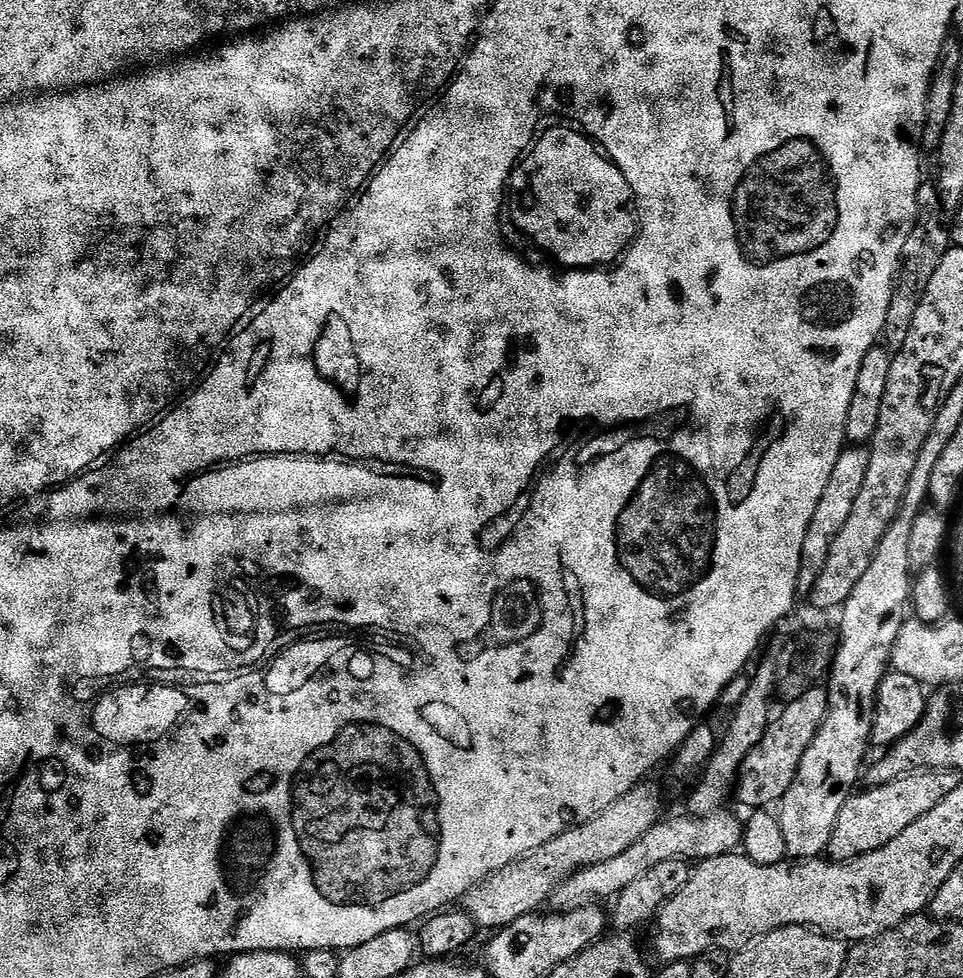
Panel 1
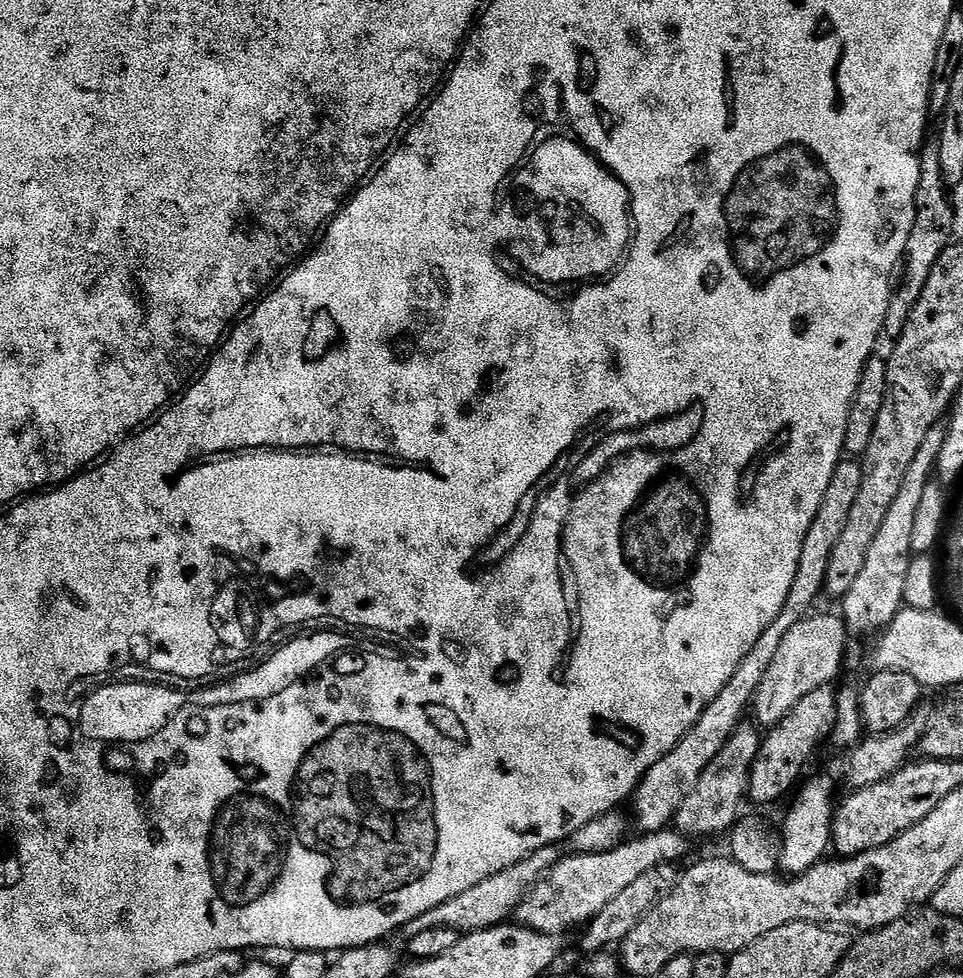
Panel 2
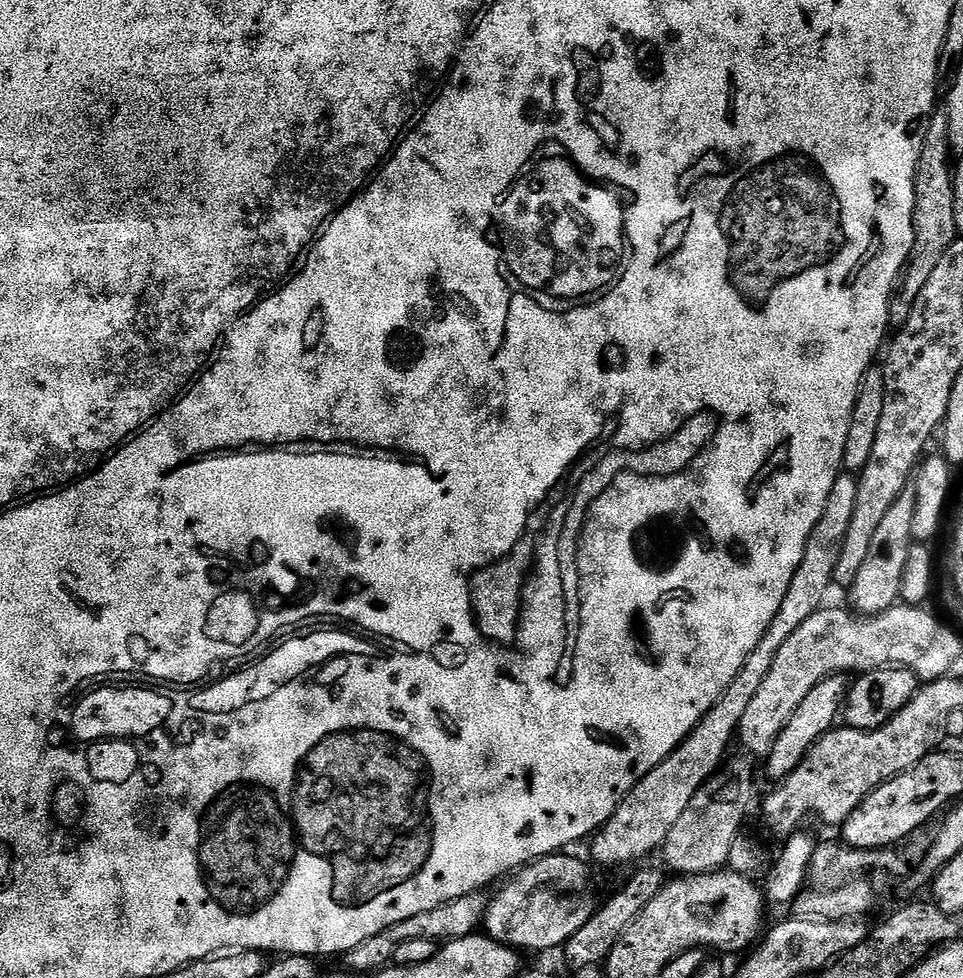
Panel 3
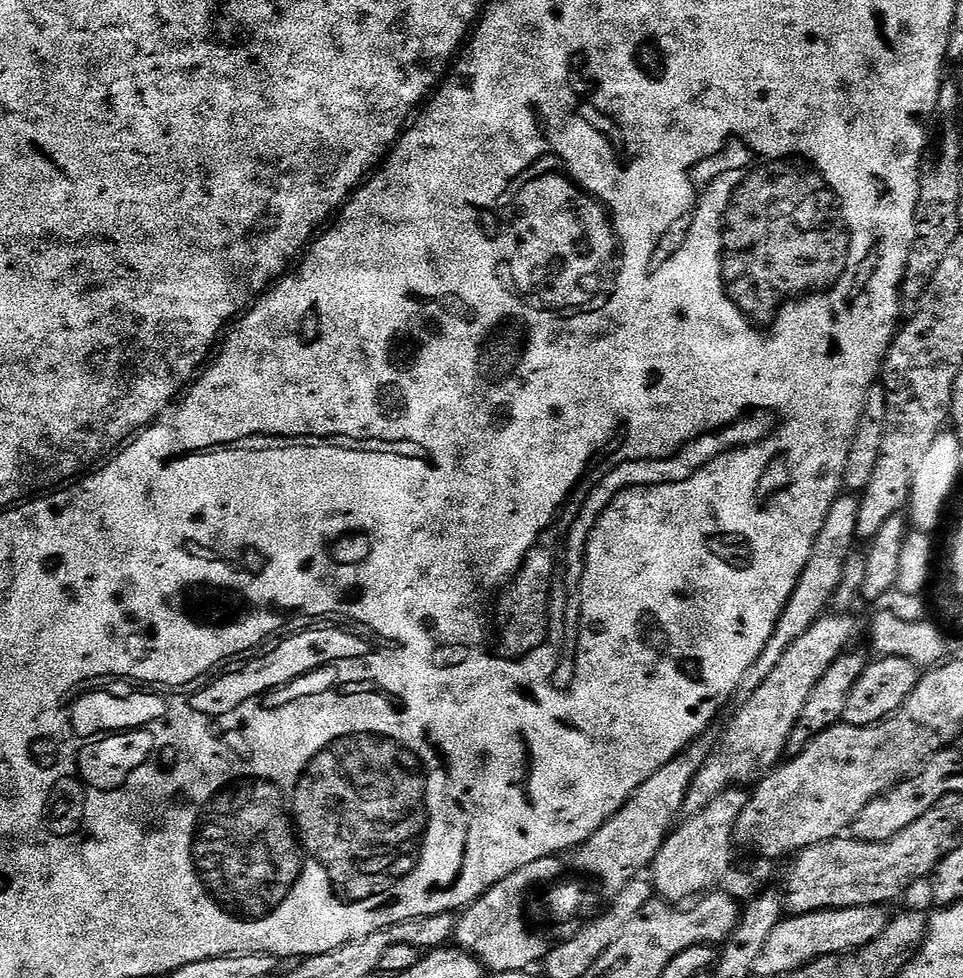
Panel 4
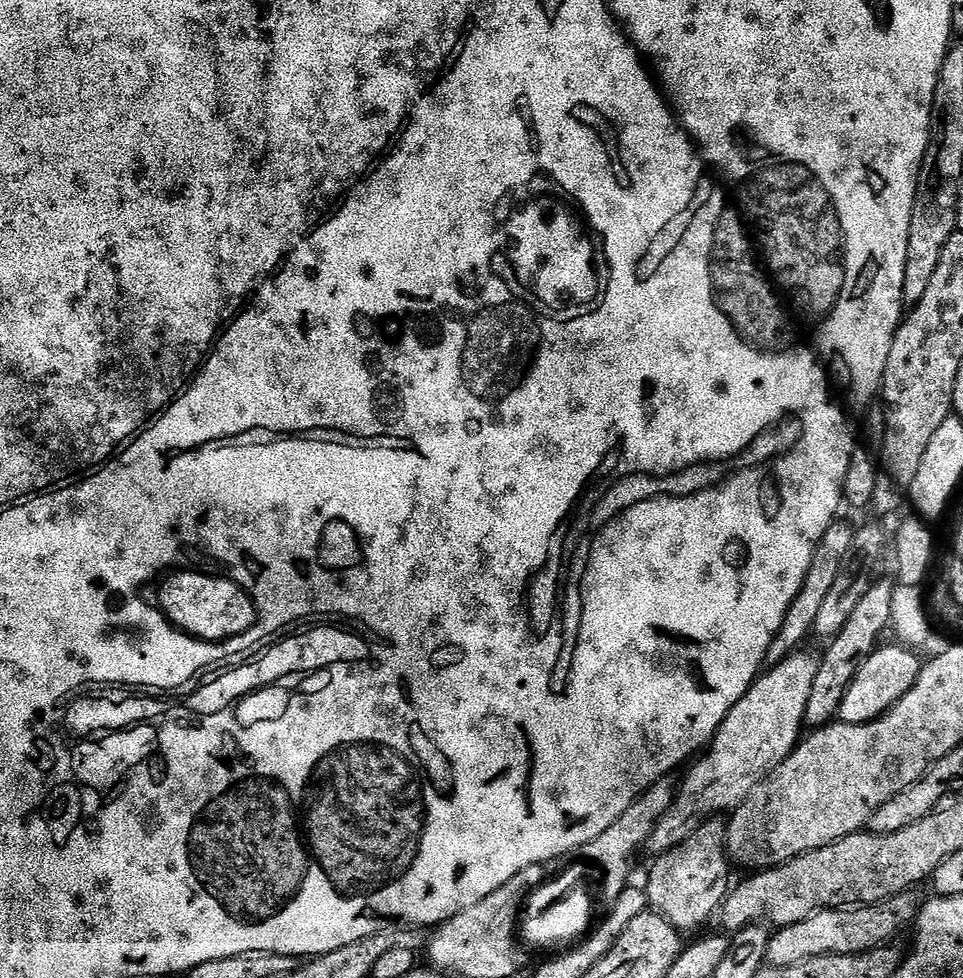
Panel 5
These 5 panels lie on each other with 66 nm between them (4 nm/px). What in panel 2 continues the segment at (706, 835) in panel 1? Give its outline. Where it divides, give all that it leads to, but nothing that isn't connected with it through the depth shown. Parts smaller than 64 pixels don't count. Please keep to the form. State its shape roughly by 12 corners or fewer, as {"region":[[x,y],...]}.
{"region":[[646,832],[563,855],[527,889],[515,923],[551,936],[587,925],[689,841]]}

